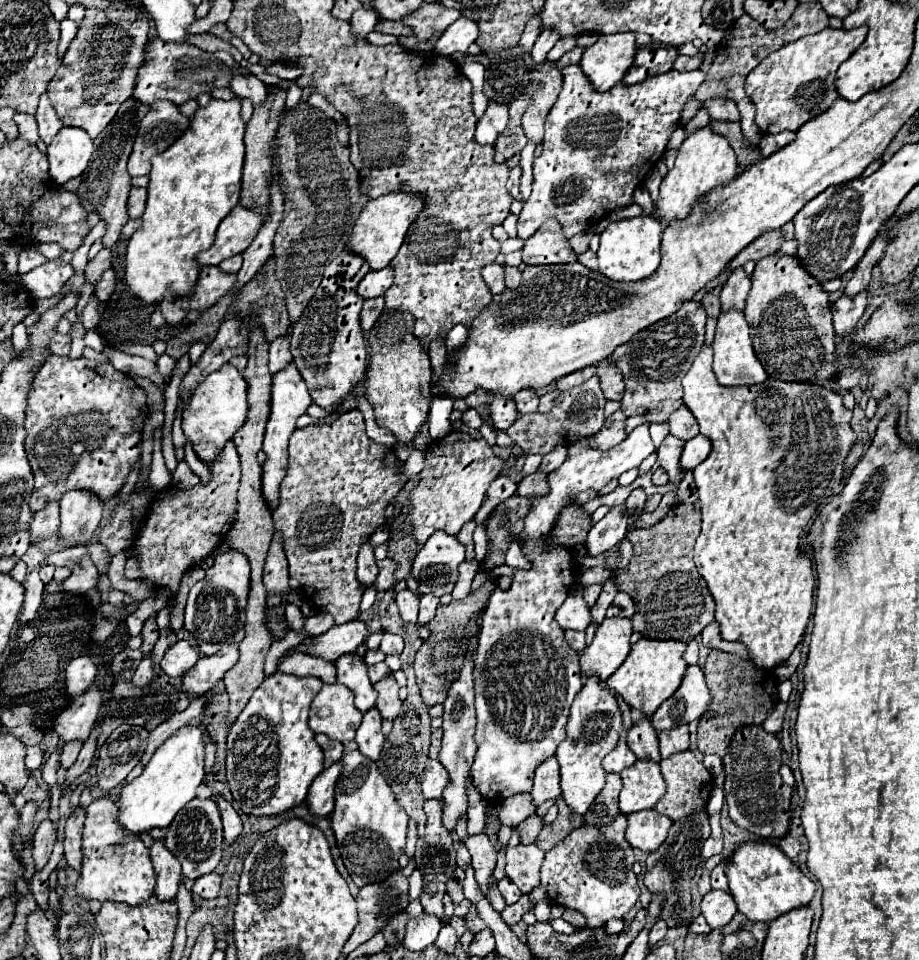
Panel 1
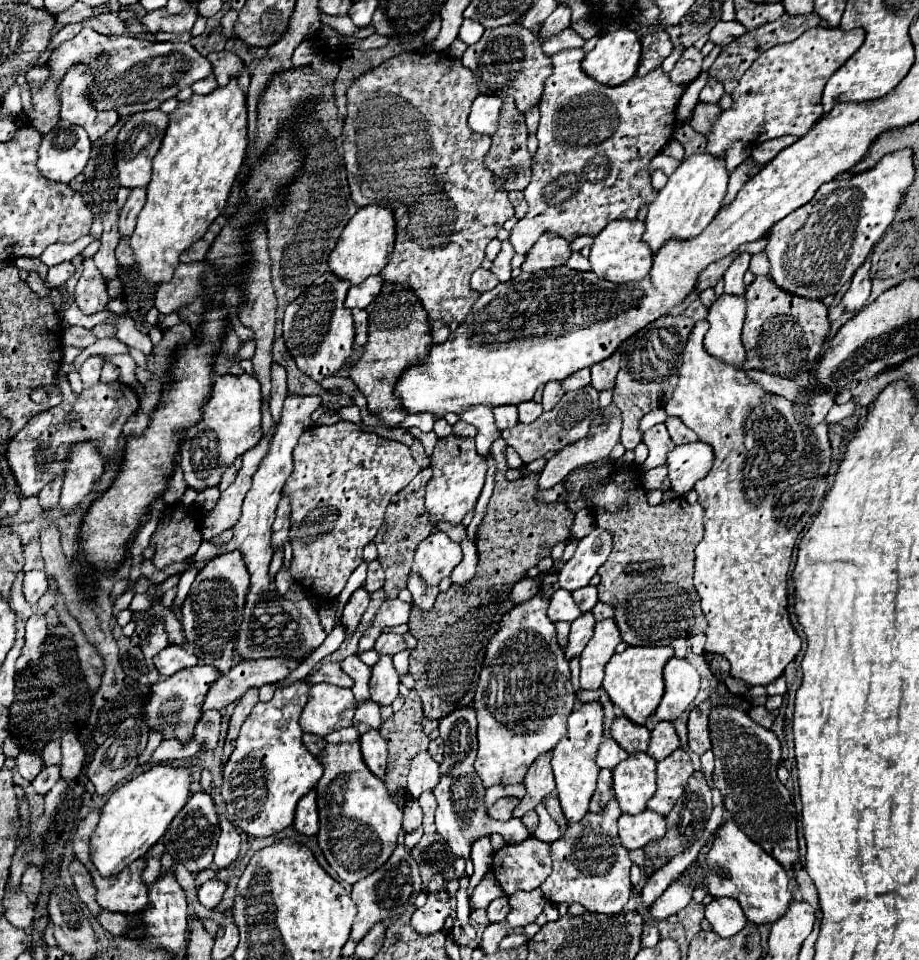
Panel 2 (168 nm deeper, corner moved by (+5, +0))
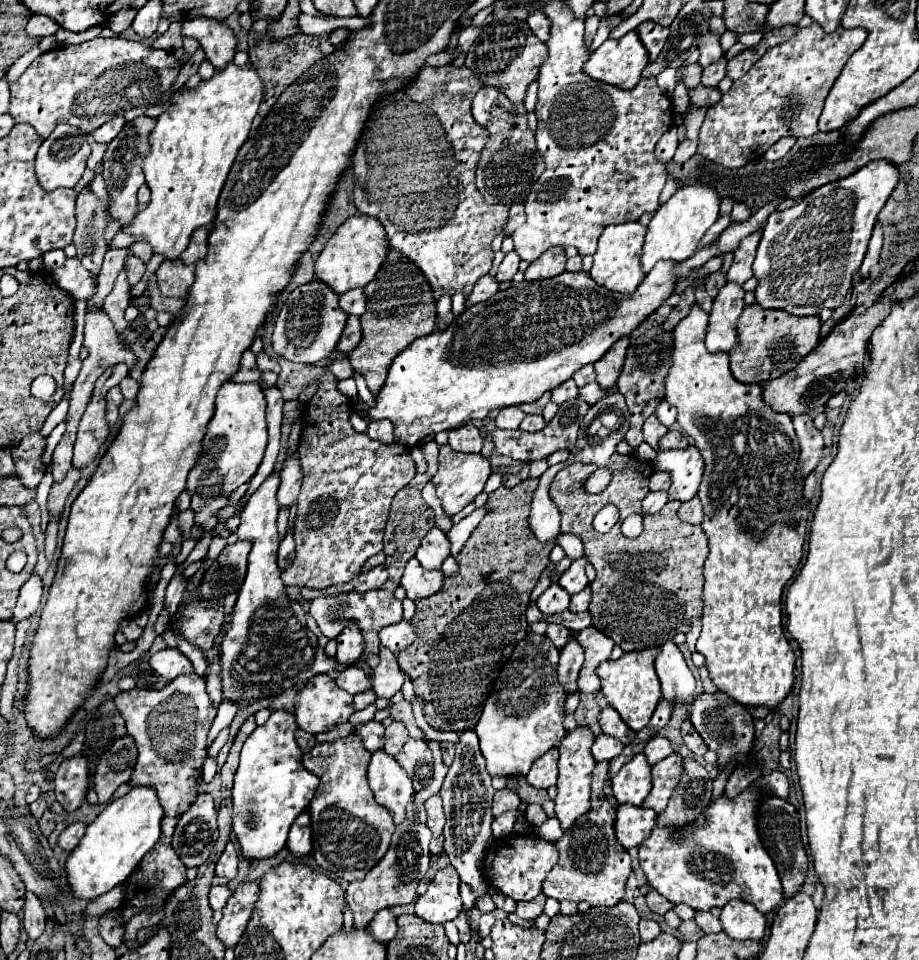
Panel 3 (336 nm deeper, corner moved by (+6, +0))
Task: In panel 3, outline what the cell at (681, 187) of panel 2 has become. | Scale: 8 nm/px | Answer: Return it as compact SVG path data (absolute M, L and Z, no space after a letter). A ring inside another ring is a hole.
M693 181L679 187L669 201L659 205L647 227L643 255L641 255L643 271L649 273L659 259L685 261L687 257L691 257L697 251L697 245L705 235L705 231L715 223L717 215L719 215L719 193L715 191L713 185L703 181Z

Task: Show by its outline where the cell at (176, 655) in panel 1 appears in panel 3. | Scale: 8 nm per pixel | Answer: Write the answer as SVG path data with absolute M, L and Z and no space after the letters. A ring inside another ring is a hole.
M161 649L157 653L153 653L149 657L149 665L159 673L163 675L165 679L173 681L175 677L183 675L183 673L191 673L193 671L193 665L191 661L179 651L179 649Z

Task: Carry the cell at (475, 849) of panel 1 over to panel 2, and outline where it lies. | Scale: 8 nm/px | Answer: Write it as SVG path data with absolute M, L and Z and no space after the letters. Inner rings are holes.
M482 879L480 885L474 889L472 895L472 907L480 909L480 907L488 907L492 903L492 899L502 897L504 891L498 887L498 883L494 879Z

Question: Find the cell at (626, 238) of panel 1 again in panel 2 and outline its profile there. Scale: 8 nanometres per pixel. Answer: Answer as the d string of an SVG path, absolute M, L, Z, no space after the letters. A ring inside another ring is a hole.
M634 219L634 221L614 221L610 223L596 239L590 251L590 265L592 271L606 281L612 283L630 283L630 281L640 281L648 275L652 267L652 251L642 239L644 235L644 223Z

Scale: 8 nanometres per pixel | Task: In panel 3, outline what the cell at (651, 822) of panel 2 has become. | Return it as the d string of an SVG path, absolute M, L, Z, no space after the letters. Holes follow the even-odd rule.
M619 805L617 807L617 821L615 821L615 835L617 841L625 847L639 847L643 839L647 839L655 827L657 813L653 809L635 807L635 805Z

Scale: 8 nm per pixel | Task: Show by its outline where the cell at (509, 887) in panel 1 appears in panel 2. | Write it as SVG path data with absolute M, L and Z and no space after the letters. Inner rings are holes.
M504 895L504 897L500 897L500 899L494 899L486 911L488 911L490 923L500 923L500 921L504 921L506 915L508 915L508 911L510 911L510 907L508 907L508 897Z

